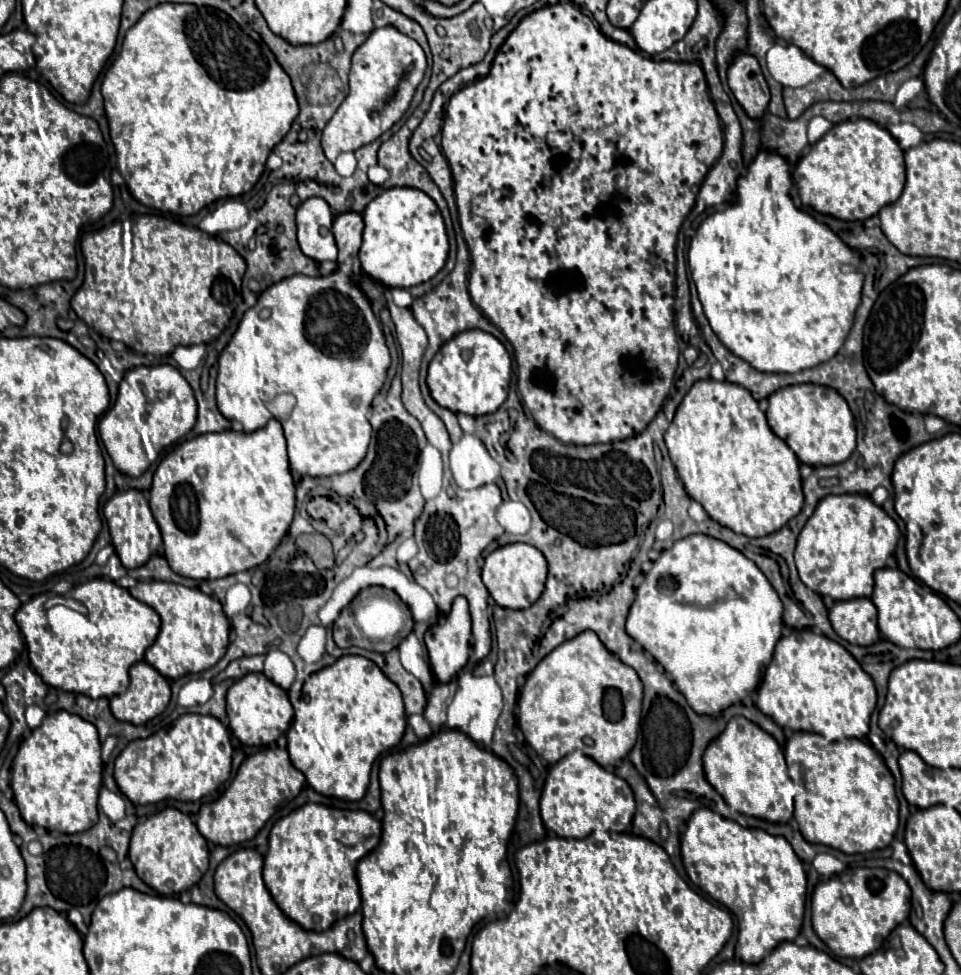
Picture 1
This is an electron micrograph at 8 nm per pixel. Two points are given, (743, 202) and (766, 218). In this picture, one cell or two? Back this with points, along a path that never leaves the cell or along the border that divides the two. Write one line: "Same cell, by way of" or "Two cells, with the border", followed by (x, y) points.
Same cell, by way of (766, 195)

